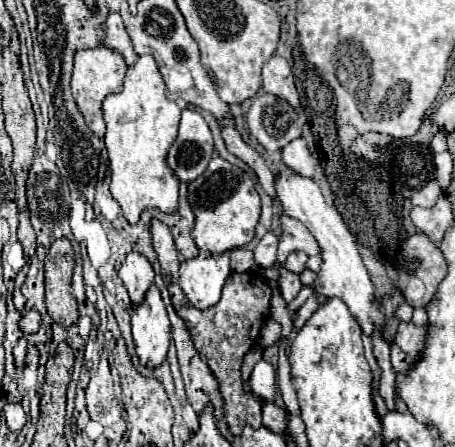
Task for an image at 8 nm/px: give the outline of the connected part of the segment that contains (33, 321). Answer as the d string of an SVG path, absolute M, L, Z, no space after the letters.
M30 311L28 315L22 315L22 319L20 319L20 329L22 329L24 333L36 333L38 327L40 327L40 323L42 323L40 315L34 315L34 311Z

